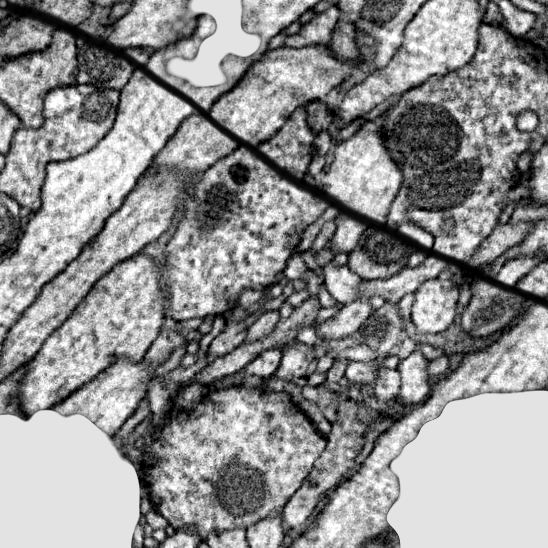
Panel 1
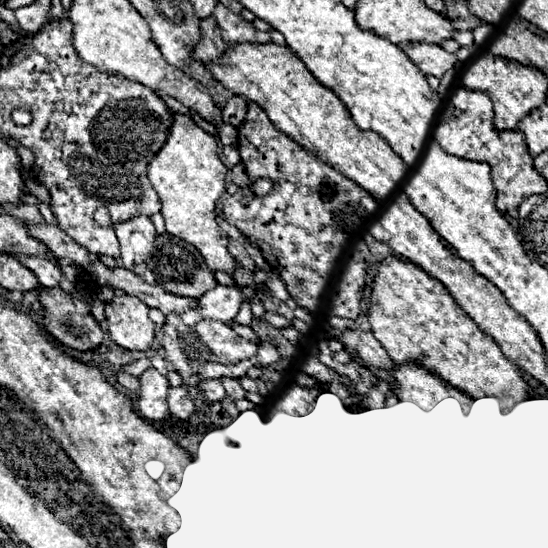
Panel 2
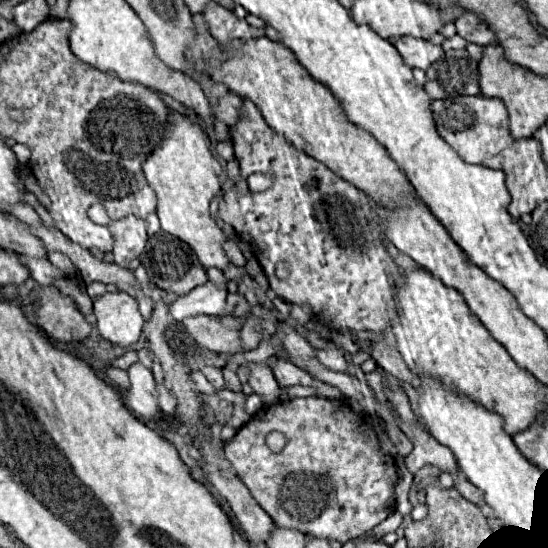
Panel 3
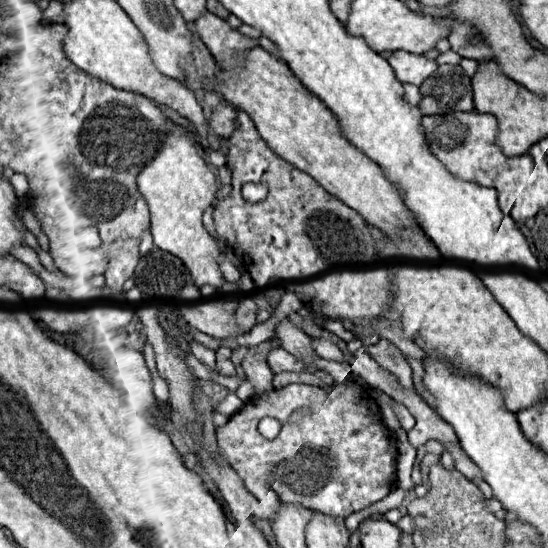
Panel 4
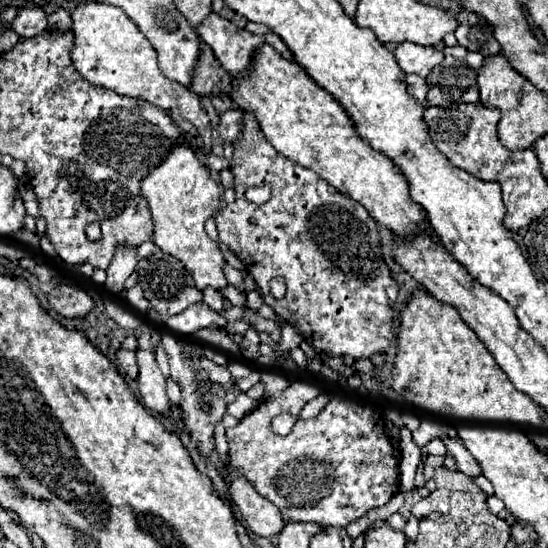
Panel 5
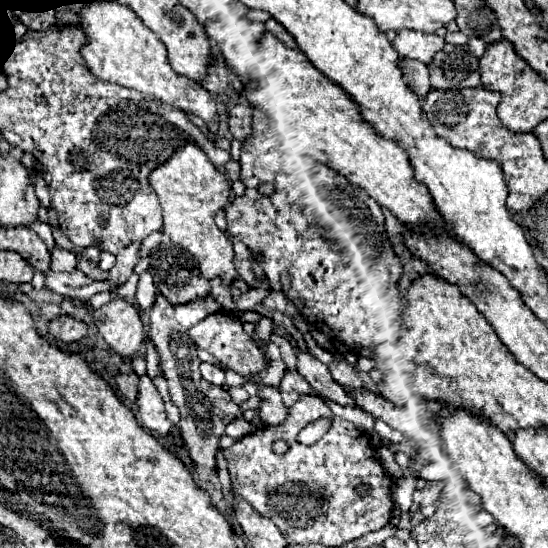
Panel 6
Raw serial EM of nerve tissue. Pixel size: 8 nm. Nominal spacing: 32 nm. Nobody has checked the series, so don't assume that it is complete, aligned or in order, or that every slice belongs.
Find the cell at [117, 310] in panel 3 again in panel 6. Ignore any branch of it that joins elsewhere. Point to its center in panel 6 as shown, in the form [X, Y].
[120, 325]

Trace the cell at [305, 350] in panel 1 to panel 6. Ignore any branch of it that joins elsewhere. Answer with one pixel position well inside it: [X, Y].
[273, 411]

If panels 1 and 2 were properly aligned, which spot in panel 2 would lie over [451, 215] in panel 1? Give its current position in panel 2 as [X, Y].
[98, 208]

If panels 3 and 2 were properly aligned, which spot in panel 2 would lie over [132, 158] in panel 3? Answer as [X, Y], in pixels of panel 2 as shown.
[138, 161]

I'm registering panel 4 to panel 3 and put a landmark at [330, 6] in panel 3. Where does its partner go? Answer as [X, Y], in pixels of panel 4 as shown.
[323, 18]

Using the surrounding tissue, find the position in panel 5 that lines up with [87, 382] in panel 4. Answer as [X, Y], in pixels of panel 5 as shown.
[96, 366]

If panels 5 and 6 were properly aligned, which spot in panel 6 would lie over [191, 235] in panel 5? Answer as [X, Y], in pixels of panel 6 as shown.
[199, 225]

